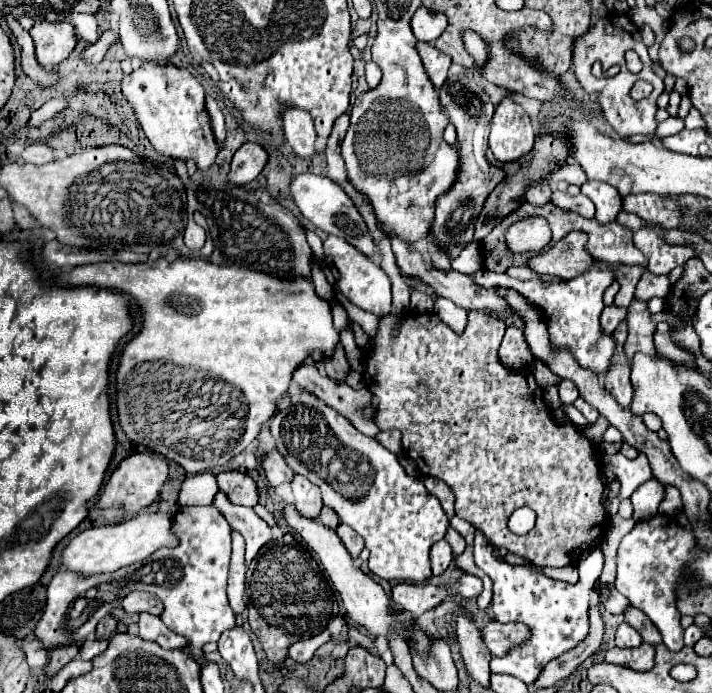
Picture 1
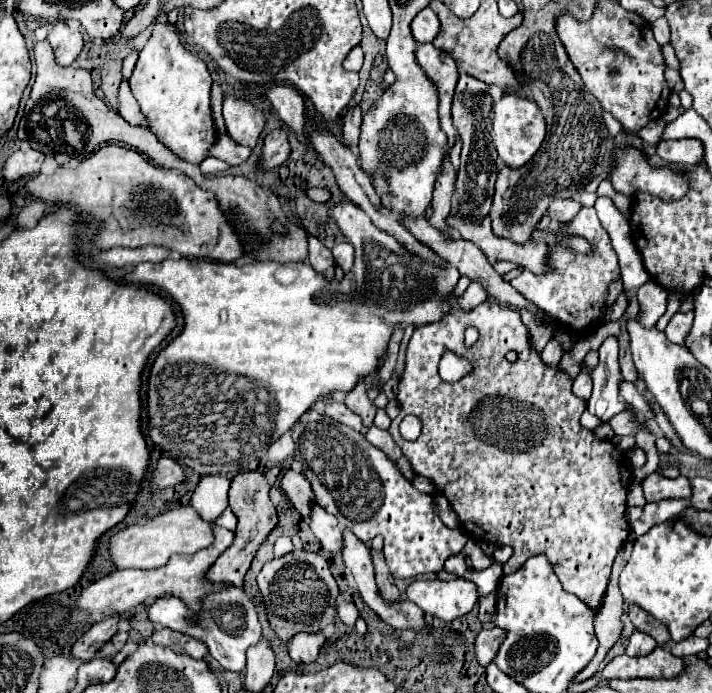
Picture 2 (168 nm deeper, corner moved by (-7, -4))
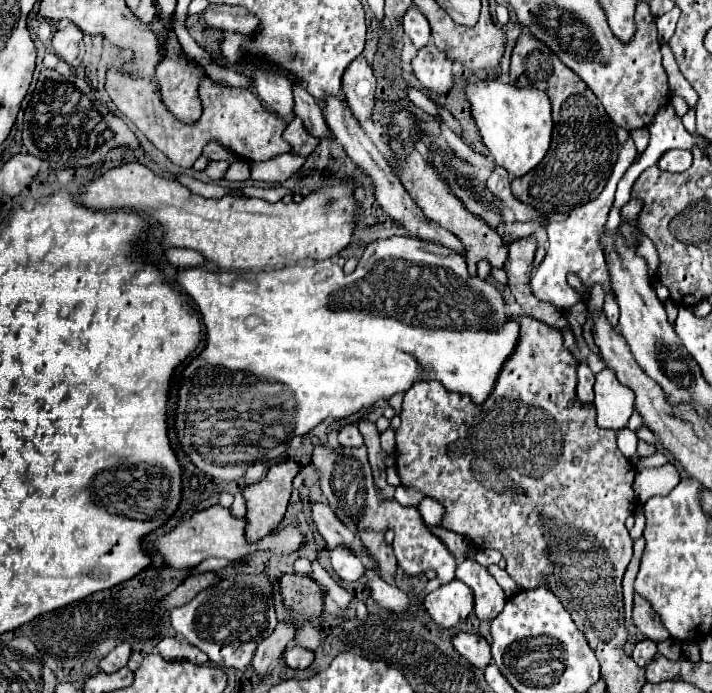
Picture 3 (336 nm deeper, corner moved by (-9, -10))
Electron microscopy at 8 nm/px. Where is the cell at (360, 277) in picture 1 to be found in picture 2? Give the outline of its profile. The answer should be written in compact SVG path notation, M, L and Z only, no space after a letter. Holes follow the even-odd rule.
M341 242L333 248L335 262L343 268L343 272L349 272L353 266L353 246L349 242Z

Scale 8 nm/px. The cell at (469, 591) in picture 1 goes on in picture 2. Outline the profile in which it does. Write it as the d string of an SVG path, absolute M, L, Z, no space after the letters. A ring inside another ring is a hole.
M415 580L407 588L407 600L415 602L423 612L451 622L469 614L479 600L477 588L469 580Z

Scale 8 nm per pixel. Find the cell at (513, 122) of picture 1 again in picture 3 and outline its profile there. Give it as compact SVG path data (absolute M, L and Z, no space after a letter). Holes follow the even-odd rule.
M501 80L469 82L467 98L471 102L471 112L481 132L483 144L489 148L491 156L499 166L503 166L511 176L523 176L533 170L549 150L553 120L551 104L547 94L541 90L523 90Z

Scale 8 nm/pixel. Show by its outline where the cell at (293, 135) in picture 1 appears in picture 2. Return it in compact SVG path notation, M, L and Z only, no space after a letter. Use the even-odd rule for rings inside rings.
M275 84L275 86L267 88L265 96L273 104L273 108L279 114L279 118L283 120L283 124L289 126L293 132L301 134L303 126L305 126L305 118L303 118L305 102L303 102L303 96L297 92L297 88L289 86L289 84Z

